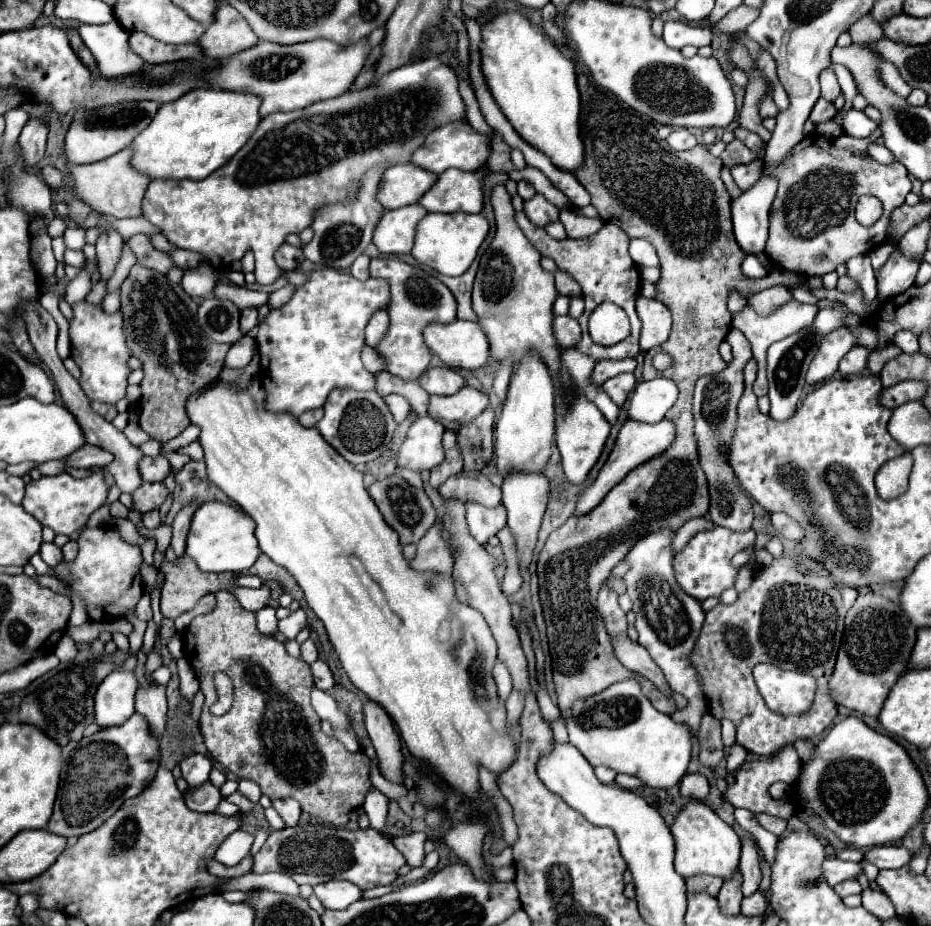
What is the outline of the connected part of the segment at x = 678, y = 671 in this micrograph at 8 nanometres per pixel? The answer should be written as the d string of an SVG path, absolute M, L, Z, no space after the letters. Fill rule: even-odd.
M659 528L659 530L651 532L649 536L641 538L631 548L631 552L625 556L629 570L625 572L623 582L625 582L627 594L633 602L631 610L635 612L635 618L637 618L635 628L639 632L639 644L649 650L655 664L663 670L671 690L677 694L683 694L689 700L687 708L671 714L671 718L689 724L692 728L692 734L696 738L701 716L707 712L707 700L705 700L701 686L697 682L695 668L689 662L689 654L691 654L693 644L699 636L701 624L705 620L705 612L701 608L701 602L695 600L693 596L687 596L675 580L673 536L675 536L675 530Z

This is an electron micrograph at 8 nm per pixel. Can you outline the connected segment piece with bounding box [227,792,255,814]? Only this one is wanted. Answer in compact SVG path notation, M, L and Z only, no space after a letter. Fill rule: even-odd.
M237 792L227 798L227 800L231 800L231 802L235 802L237 806L239 806L239 810L243 812L243 814L251 814L253 812L253 808L255 808L255 804L251 802L251 800L247 800L247 798L243 798L243 796L239 796Z

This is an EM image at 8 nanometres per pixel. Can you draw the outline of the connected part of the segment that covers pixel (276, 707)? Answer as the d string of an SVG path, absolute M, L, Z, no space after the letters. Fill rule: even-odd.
M181 556L179 564L165 560L161 572L167 580L167 594L165 584L161 594L165 618L175 618L183 610L191 610L201 596L221 590L217 592L215 610L195 618L185 630L185 658L189 662L197 658L201 662L199 668L205 672L225 672L235 688L235 700L227 714L213 716L207 708L201 712L199 728L209 754L237 778L257 782L271 800L295 798L303 812L315 816L311 822L345 826L347 814L363 804L371 788L369 758L347 752L339 740L327 738L321 732L321 720L311 708L313 676L309 664L289 656L283 644L263 644L263 634L255 626L255 612L247 610L261 610L267 604L269 586L263 584L257 590L233 586L235 576L231 572L201 572L187 556ZM223 588L231 590L237 598ZM247 636L251 636L249 648Z

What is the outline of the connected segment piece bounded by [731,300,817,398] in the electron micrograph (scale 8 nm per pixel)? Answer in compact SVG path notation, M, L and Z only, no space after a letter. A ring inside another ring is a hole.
M791 300L791 302L787 302L787 304L779 306L779 308L775 308L775 310L771 312L771 316L759 316L749 304L747 304L741 312L735 312L735 314L733 314L733 324L731 324L731 326L737 330L741 330L741 332L747 336L747 340L749 340L749 344L751 344L751 350L753 350L753 358L759 362L757 380L753 382L752 386L753 392L758 398L768 395L769 389L766 367L767 350L769 346L771 346L773 342L777 342L777 340L787 338L789 334L799 332L801 328L807 328L807 326L813 322L815 314L817 314L817 306L813 306L813 304L803 304L803 302L797 302L797 300Z

